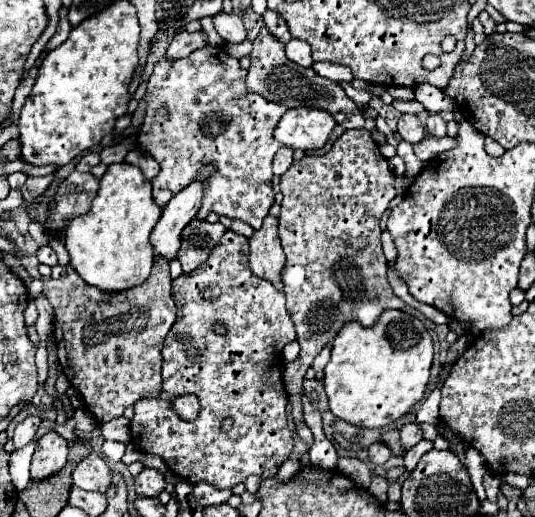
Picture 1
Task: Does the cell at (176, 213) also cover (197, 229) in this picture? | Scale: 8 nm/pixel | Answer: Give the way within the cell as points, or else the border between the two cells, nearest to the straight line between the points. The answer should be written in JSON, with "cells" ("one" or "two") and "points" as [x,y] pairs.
{"cells":"two","points":[[176,259],[177,251],[180,247],[181,233],[183,232],[183,229],[194,218],[196,218]]}

